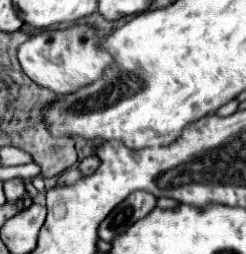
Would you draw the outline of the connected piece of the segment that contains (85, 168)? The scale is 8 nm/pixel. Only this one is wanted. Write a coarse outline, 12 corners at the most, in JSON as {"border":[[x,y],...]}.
{"border":[[88,156],[80,162],[80,172],[90,176],[98,170],[100,158]]}

